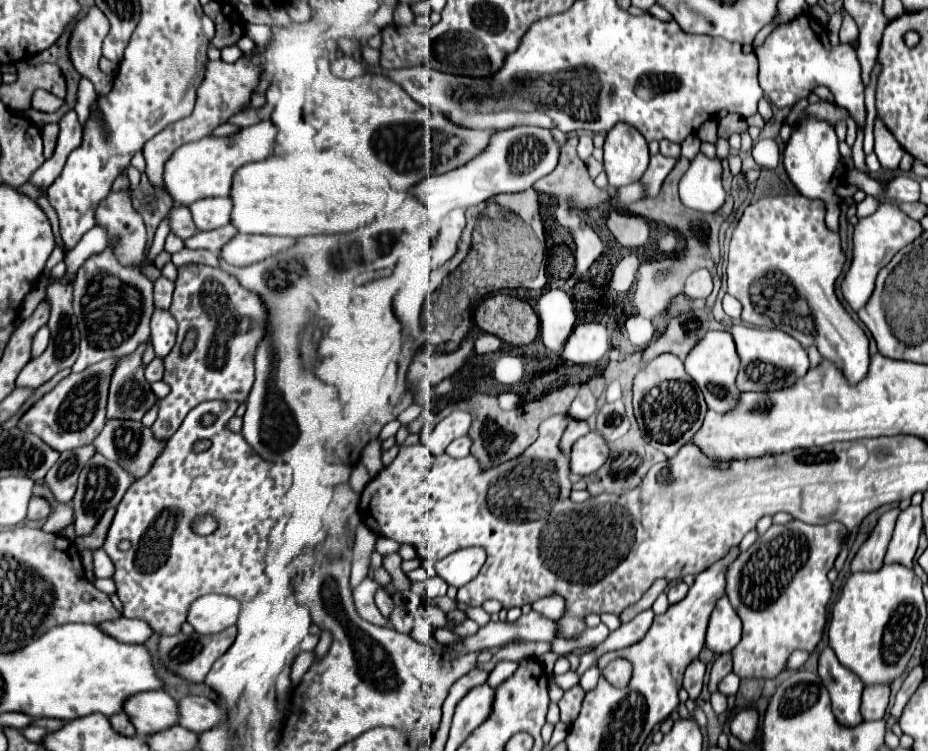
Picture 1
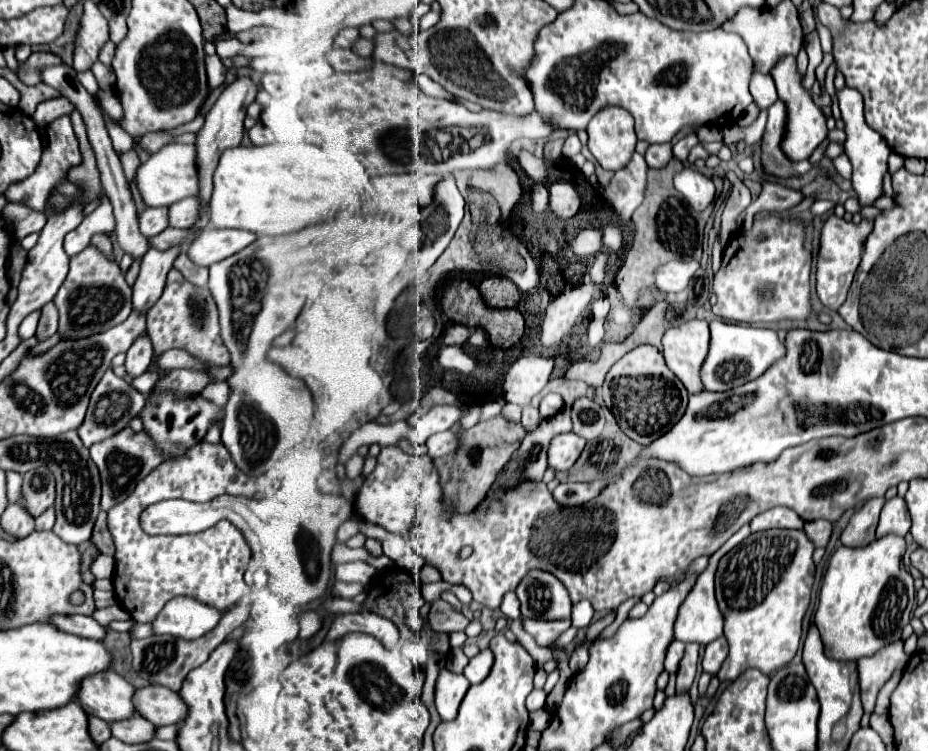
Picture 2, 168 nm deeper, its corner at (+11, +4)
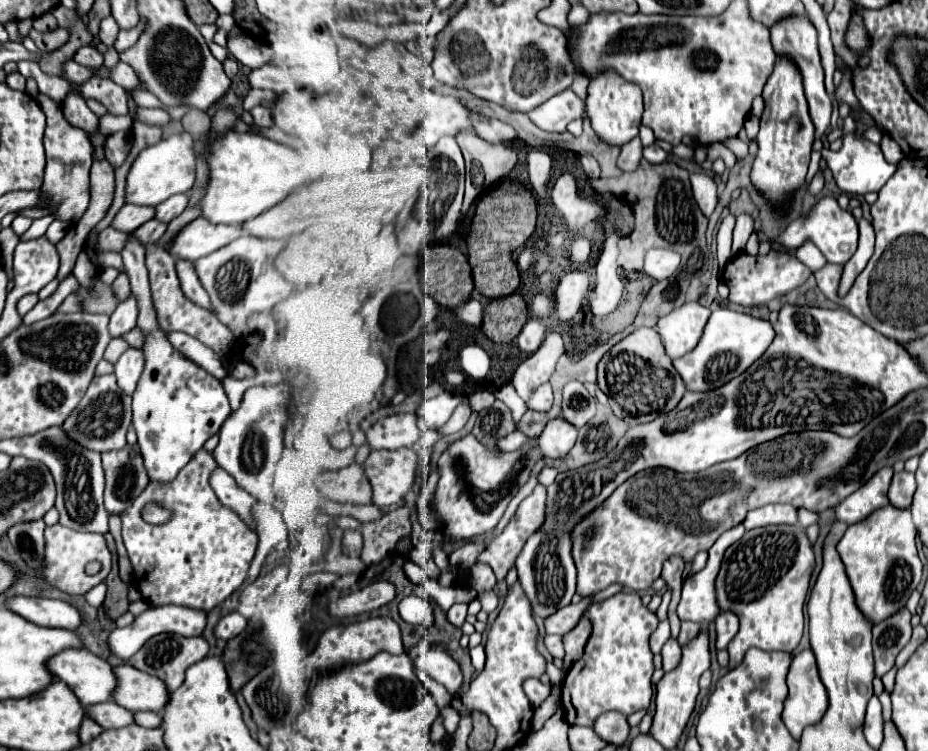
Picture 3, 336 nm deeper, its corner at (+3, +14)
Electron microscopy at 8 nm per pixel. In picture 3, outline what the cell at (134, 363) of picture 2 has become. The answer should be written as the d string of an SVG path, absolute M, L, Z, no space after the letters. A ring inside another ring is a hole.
M129 347L119 361L115 363L115 377L117 377L117 387L121 389L121 393L131 395L135 385L137 385L137 377L141 375L141 351Z

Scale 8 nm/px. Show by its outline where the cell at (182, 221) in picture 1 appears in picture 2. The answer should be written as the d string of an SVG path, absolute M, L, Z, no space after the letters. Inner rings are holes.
M149 207L139 215L141 233L151 239L169 227L169 209L167 207Z

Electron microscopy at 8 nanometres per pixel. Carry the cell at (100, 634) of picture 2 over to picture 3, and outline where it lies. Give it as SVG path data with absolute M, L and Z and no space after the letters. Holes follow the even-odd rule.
M9 597L5 607L23 619L41 625L41 627L61 627L75 629L81 623L81 615L67 601L59 599L43 599L43 597Z

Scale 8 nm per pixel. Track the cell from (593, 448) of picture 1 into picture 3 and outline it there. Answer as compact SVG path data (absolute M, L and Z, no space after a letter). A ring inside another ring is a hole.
M555 417L547 421L539 435L539 449L547 459L563 457L577 441L577 429L569 425L565 419Z

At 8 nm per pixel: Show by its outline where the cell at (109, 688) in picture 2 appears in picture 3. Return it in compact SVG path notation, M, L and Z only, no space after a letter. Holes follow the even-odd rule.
M83 647L81 649L65 649L65 651L61 651L61 653L57 653L55 657L49 659L47 669L55 679L67 683L67 687L75 693L75 697L81 701L83 707L111 701L111 695L113 695L113 689L115 689L113 667L105 659L93 655L91 651L87 651Z

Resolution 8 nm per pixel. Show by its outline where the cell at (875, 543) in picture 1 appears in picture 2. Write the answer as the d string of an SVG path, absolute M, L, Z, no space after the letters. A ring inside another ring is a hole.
M875 497L869 499L849 521L841 535L841 543L845 547L857 549L857 547L867 547L875 539L875 527L879 521L879 513L885 505L885 497Z

